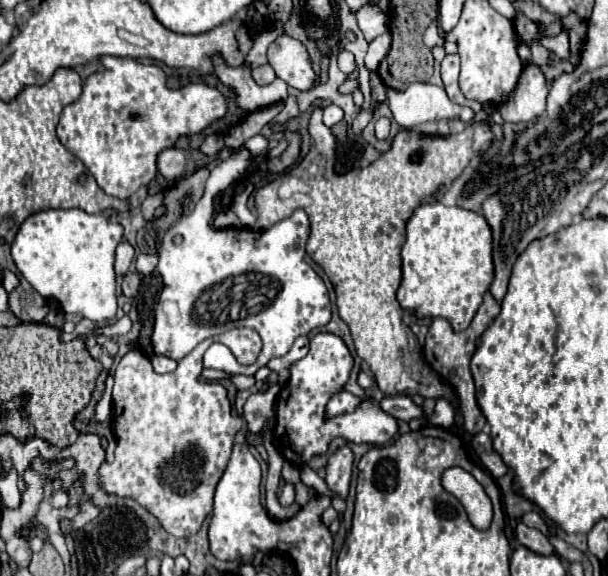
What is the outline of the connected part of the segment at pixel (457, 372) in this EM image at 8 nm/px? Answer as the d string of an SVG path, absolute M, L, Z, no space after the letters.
M487 291L477 315L473 317L471 325L465 331L455 333L445 319L435 317L433 323L429 325L427 335L425 335L425 361L429 361L431 369L435 373L439 373L445 381L451 381L451 385L455 387L455 391L459 395L459 403L461 403L461 413L463 413L463 429L467 433L479 433L483 429L483 425L485 425L485 417L483 417L483 413L481 413L481 409L479 409L479 405L475 401L475 385L473 385L473 377L471 377L471 371L469 371L469 361L471 361L471 355L477 349L477 341L479 341L481 333L499 315L499 309L501 309L501 305Z

